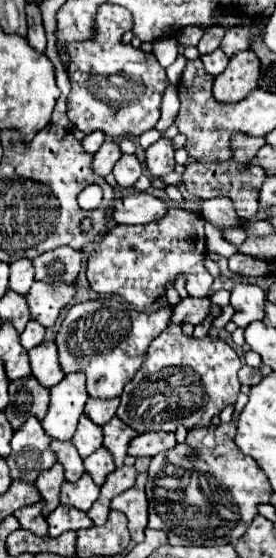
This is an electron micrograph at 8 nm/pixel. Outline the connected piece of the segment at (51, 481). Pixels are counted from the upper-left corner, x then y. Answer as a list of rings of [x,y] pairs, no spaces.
[[[54,463],[54,467],[44,473],[44,475],[38,475],[36,479],[36,489],[44,501],[44,509],[42,509],[42,515],[48,515],[52,513],[56,507],[58,507],[58,495],[60,495],[60,485],[64,483],[64,471],[60,471],[60,465]]]

